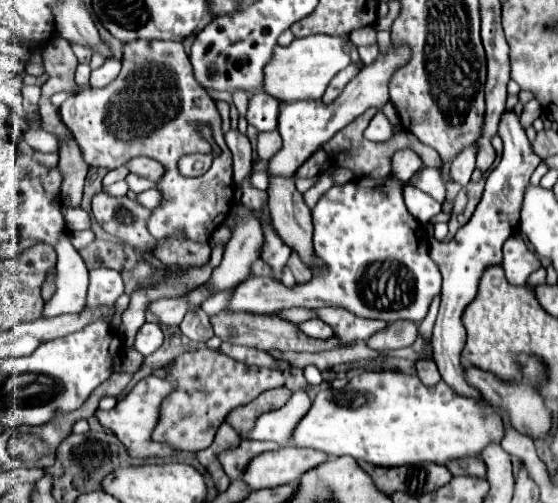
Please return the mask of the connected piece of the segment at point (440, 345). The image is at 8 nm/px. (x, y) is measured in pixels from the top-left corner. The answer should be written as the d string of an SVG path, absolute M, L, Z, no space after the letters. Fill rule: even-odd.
M503 113L503 119L499 123L499 135L503 139L503 155L499 165L489 173L485 193L469 219L467 225L463 225L457 235L451 241L437 241L429 239L429 255L437 263L441 275L443 275L443 291L441 291L441 307L433 329L433 361L441 373L441 379L463 397L475 399L479 405L483 405L483 397L465 381L467 365L461 357L467 331L461 323L461 315L467 309L467 305L475 299L475 293L479 291L479 283L483 277L483 271L493 265L501 265L501 247L517 231L519 223L519 211L523 205L523 191L529 185L529 177L535 171L535 167L541 163L541 157L533 153L533 147L519 123L519 117L515 113Z

